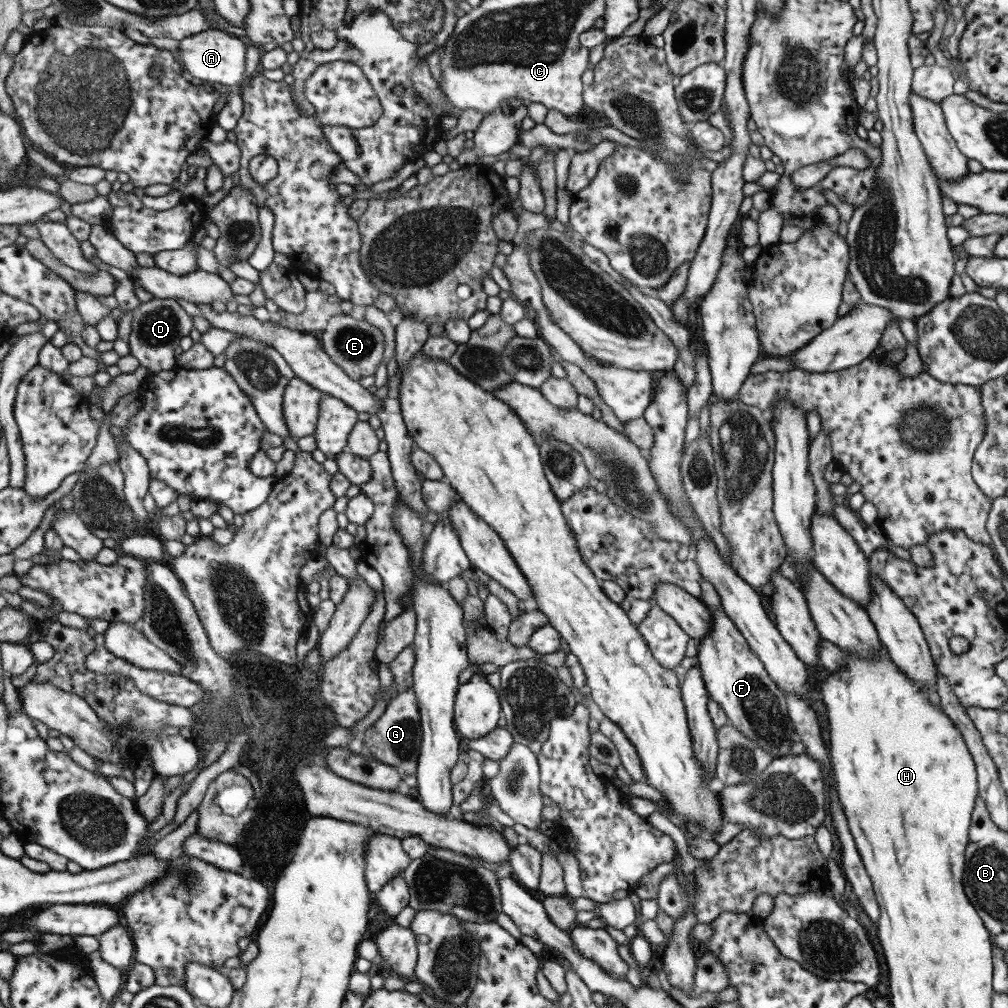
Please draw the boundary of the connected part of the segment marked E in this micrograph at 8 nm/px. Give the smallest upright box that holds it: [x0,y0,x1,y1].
[318,314,383,382]

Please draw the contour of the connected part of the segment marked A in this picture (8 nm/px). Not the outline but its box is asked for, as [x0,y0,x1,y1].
[178,29,248,87]

